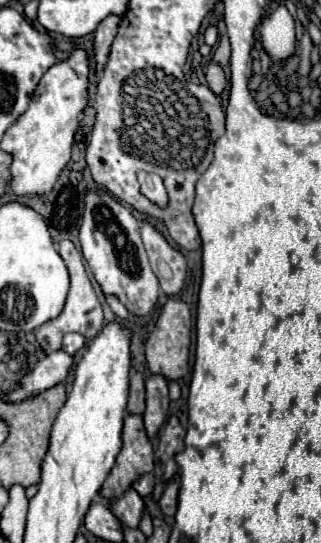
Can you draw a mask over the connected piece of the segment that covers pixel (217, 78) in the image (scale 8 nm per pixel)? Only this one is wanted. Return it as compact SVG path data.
M211 64L211 66L209 66L209 70L207 70L207 84L209 84L209 88L211 88L217 96L225 90L227 80L225 80L225 74L223 74L223 70L221 70L219 64Z

